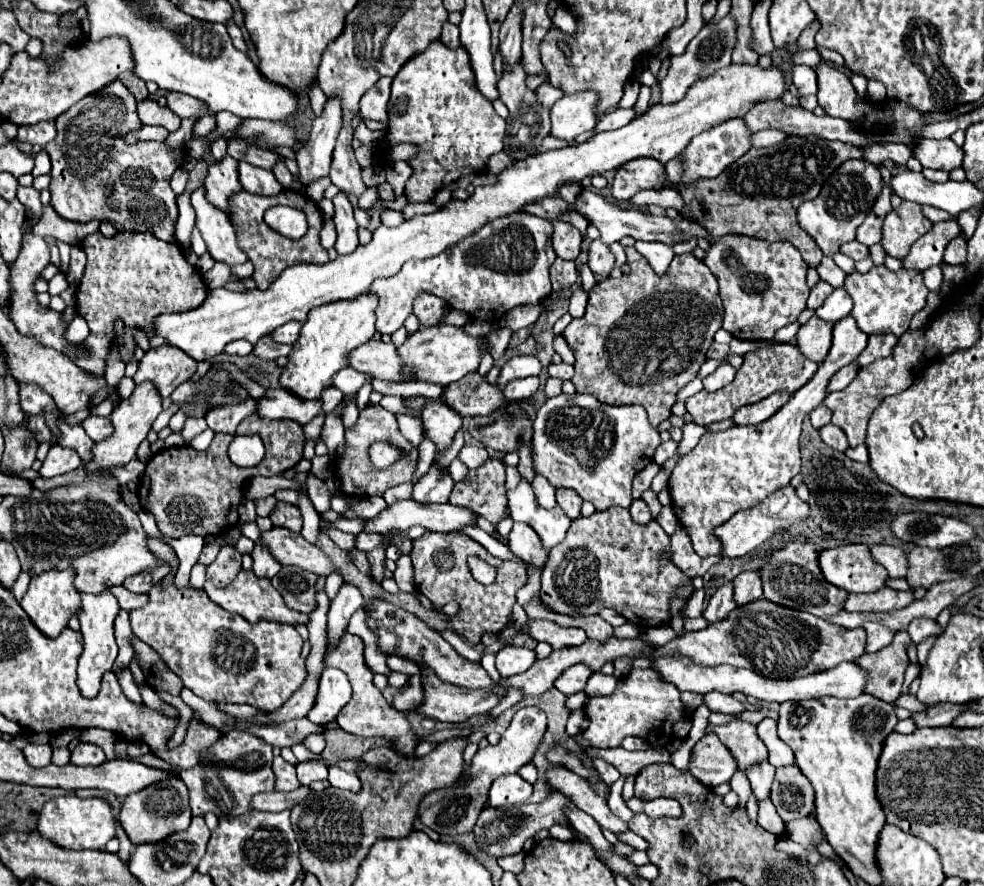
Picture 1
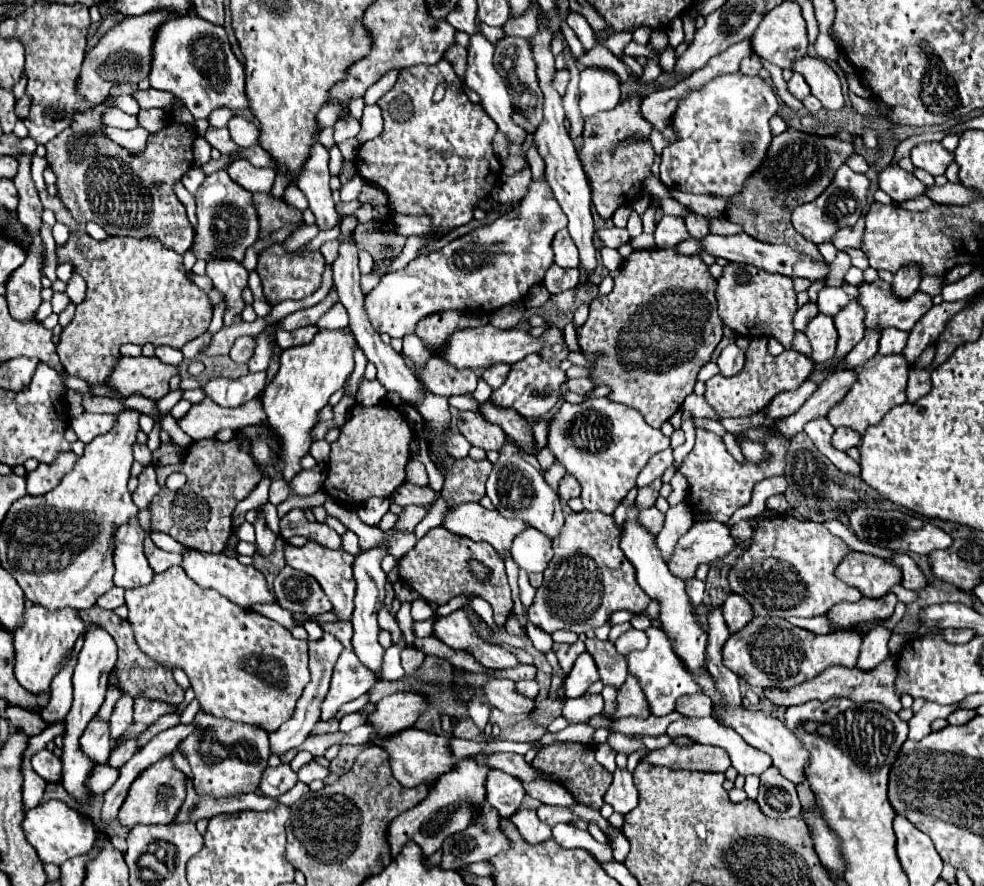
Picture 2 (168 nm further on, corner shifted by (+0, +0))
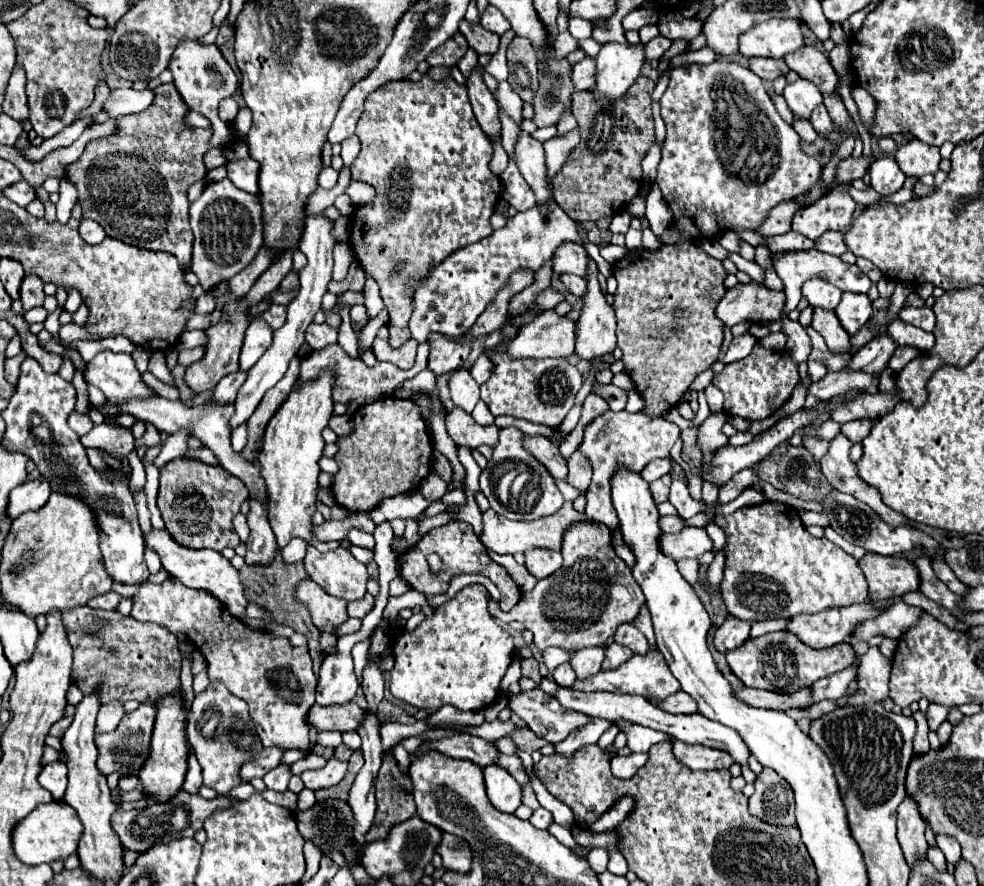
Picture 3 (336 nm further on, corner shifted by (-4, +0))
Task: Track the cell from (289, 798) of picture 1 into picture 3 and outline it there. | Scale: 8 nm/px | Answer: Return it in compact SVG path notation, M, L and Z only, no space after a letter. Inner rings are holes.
M179 792L171 800L161 802L161 804L151 804L143 810L117 810L111 816L111 824L113 824L115 834L119 836L123 850L133 850L137 854L143 854L157 844L169 844L173 840L193 836L197 830L203 828L205 818L213 810L217 810L221 806L229 806L229 804L233 804L233 800L229 800L229 798L217 796L215 800L205 800L201 796L191 796L187 792Z

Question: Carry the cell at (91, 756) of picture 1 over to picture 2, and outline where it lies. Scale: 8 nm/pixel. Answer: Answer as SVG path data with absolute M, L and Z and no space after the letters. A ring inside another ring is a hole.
M93 718L89 726L85 728L81 740L81 750L85 756L95 760L97 764L105 764L111 754L111 744L109 744L109 724L101 722L99 718Z

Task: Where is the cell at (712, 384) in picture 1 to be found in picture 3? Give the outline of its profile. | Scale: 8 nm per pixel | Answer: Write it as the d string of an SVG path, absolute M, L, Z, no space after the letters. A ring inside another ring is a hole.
M745 332L743 336L735 336L735 338L731 340L731 344L729 344L729 350L727 350L723 362L725 362L725 364L731 364L731 362L735 362L735 360L741 360L741 358L749 356L755 344L757 344L757 338L755 338L753 334L749 334L749 332Z

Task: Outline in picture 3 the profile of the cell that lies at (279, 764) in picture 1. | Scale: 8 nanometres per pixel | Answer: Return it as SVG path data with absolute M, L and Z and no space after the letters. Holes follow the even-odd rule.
M281 764L277 768L273 768L271 772L267 772L263 776L263 782L269 790L275 790L275 792L285 792L287 790L287 784L289 784L289 778L291 778L291 768Z

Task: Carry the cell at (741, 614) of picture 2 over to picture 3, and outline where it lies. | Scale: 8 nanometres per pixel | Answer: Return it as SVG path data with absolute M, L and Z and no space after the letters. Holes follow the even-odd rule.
M727 616L725 624L719 626L713 636L713 646L723 654L733 648L739 648L749 638L749 630L751 630L749 622L743 622L735 616Z

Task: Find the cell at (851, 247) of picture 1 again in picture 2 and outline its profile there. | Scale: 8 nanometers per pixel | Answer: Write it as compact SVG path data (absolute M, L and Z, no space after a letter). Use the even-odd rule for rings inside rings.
M847 248L847 250L843 250L843 252L851 256L853 266L857 266L857 268L861 268L861 270L865 270L865 268L869 266L869 260L867 260L867 256L865 256L865 252L863 252L863 250L857 250L857 248Z

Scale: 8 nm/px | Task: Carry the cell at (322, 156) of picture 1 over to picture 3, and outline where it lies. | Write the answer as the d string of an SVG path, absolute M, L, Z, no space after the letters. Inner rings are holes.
M321 214L315 216L307 216L305 220L305 228L303 228L303 236L301 236L301 244L299 250L307 256L307 266L299 272L299 294L297 298L287 306L287 322L283 328L275 330L273 336L273 344L269 346L269 350L259 358L259 362L247 372L247 380L243 382L243 386L237 392L237 400L235 400L235 414L233 414L233 428L245 424L249 420L249 416L255 412L255 408L259 406L261 398L265 396L265 392L269 388L273 388L285 374L291 358L297 354L299 346L305 342L305 330L307 326L313 322L315 312L321 308L321 298L327 292L327 284L331 282L331 270L333 270L333 256L331 250L335 246L335 240L331 238L331 230L333 230L333 222L323 218Z

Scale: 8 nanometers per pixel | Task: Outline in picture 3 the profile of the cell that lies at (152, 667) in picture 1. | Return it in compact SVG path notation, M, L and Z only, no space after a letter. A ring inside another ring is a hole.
M89 606L61 612L67 640L73 648L71 684L85 696L99 690L101 704L109 700L137 700L155 704L159 698L173 694L179 688L181 656L177 638L165 632L159 624L141 624L119 610L93 610Z

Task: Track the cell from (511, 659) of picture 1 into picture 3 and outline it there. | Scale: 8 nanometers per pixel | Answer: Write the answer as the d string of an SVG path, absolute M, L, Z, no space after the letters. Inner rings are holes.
M471 584L459 590L451 600L435 608L431 618L425 618L413 632L405 628L393 634L393 658L395 666L389 672L389 692L411 704L429 716L435 714L441 706L451 704L461 712L477 712L491 706L499 696L501 680L515 656L513 638L497 626L495 618L489 612L489 592L481 584Z

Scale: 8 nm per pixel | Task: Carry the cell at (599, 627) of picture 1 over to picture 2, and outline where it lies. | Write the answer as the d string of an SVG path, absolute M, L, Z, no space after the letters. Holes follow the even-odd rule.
M587 638L585 646L587 652L591 654L595 661L599 676L601 676L601 680L603 680L603 684L621 688L621 684L623 684L625 678L627 678L625 656L621 656L609 640Z

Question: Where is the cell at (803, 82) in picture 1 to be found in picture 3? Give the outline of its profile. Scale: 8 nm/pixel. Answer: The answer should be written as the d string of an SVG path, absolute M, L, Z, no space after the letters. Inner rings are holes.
M801 78L793 84L787 84L783 90L783 96L793 118L801 118L801 120L809 120L811 112L823 102L821 92L811 82Z

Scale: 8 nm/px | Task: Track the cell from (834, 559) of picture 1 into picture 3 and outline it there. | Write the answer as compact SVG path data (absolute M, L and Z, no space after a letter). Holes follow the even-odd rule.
M865 554L859 560L859 566L865 572L871 600L901 598L919 588L919 572L905 556Z

